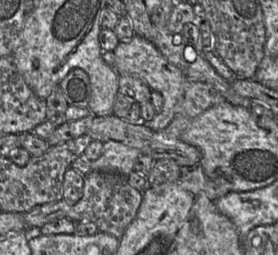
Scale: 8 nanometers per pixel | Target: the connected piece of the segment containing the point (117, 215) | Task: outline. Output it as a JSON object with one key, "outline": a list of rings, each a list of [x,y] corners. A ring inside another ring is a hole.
{"outline":[[[91,170],[84,175],[83,195],[74,205],[69,205],[64,199],[57,202],[35,206],[29,212],[23,213],[27,227],[40,228],[58,219],[68,218],[74,222],[88,220],[94,223],[99,232],[111,234],[120,239],[127,227],[134,220],[141,204],[143,192],[132,187],[127,177],[115,173]]]}

